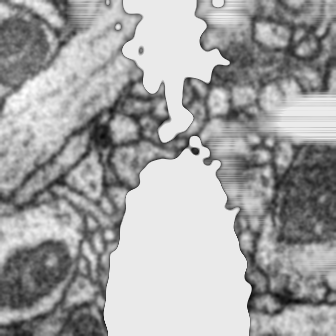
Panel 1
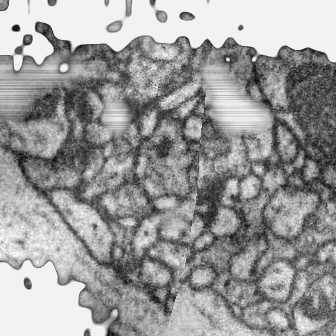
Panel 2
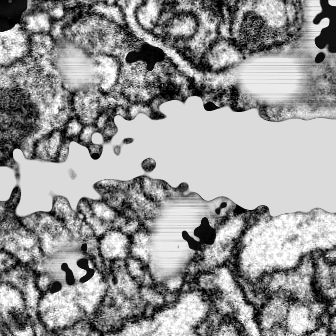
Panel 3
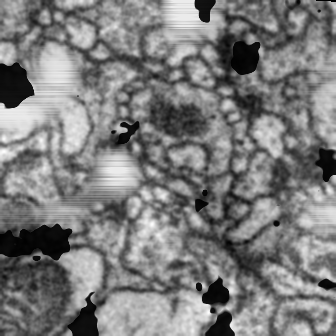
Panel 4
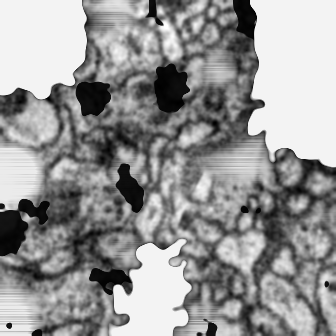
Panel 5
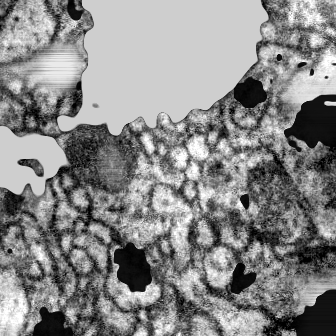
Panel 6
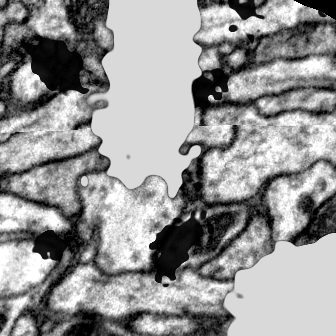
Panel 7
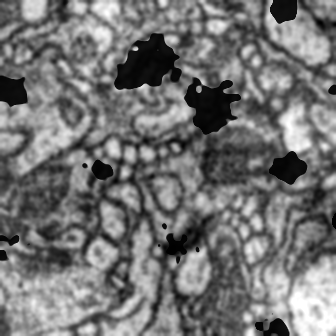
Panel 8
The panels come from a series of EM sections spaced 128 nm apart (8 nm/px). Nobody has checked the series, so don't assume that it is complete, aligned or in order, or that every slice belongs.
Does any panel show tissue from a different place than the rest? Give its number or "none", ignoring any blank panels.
7

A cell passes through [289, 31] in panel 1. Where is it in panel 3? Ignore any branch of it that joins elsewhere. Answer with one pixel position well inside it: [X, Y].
[64, 303]

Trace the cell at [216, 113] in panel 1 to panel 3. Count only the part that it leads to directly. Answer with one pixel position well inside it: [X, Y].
[113, 245]

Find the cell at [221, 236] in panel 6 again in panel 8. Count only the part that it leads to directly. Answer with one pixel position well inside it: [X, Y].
[75, 240]

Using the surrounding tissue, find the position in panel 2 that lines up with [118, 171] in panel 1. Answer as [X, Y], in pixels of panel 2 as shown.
[117, 186]

